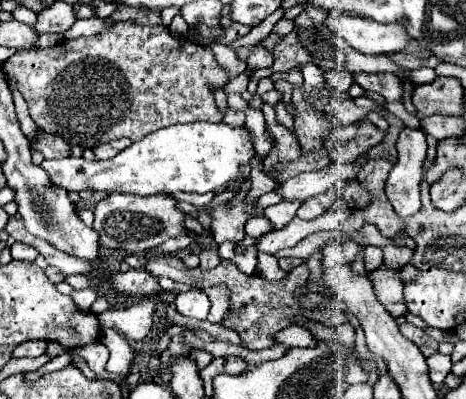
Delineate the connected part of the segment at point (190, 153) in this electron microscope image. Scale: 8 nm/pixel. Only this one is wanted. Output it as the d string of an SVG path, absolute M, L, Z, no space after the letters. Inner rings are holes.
M194 122L174 124L152 134L146 134L140 142L132 142L126 150L110 160L84 160L84 158L60 158L44 160L41 167L50 174L54 186L68 192L94 190L94 192L122 192L122 194L172 194L172 192L216 192L234 178L250 176L250 158L254 154L250 132L246 128L232 128L218 122Z

